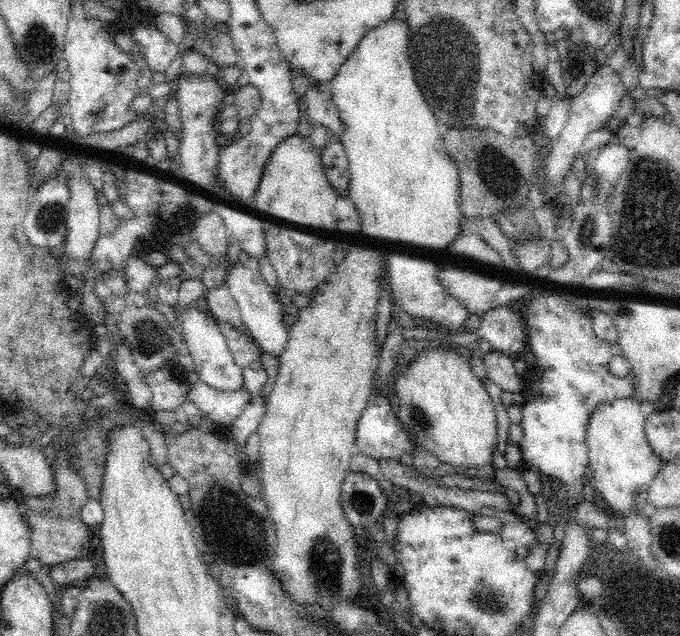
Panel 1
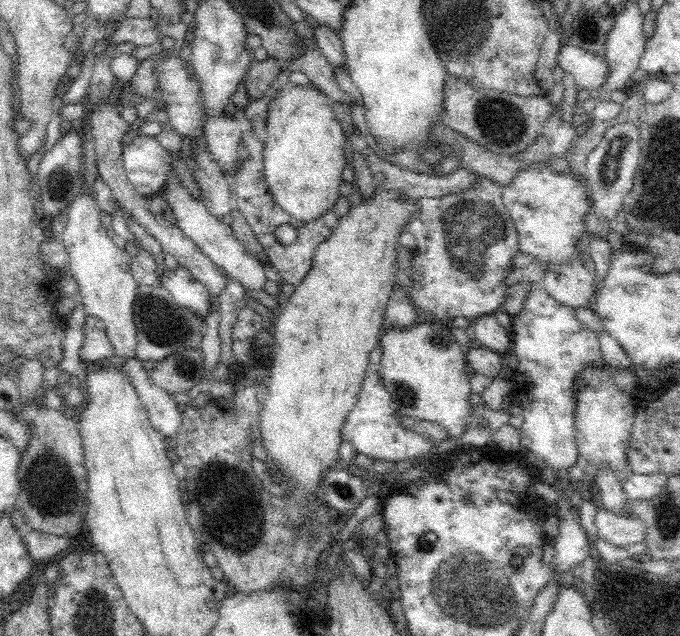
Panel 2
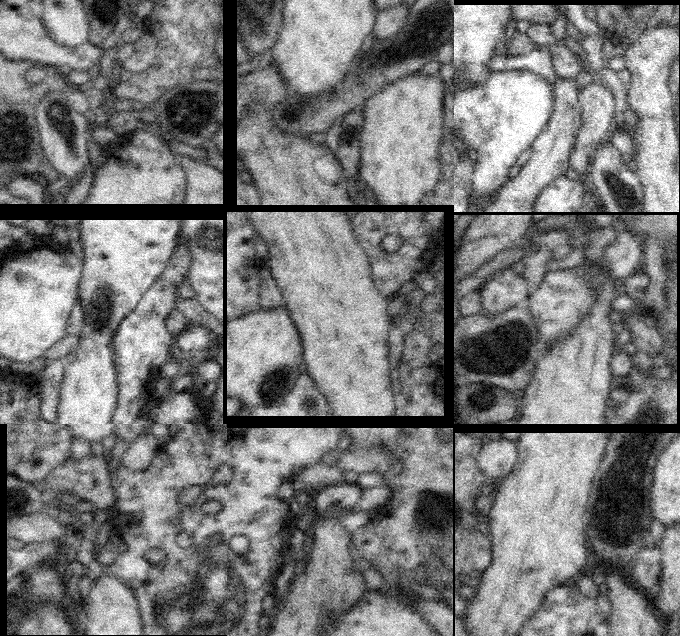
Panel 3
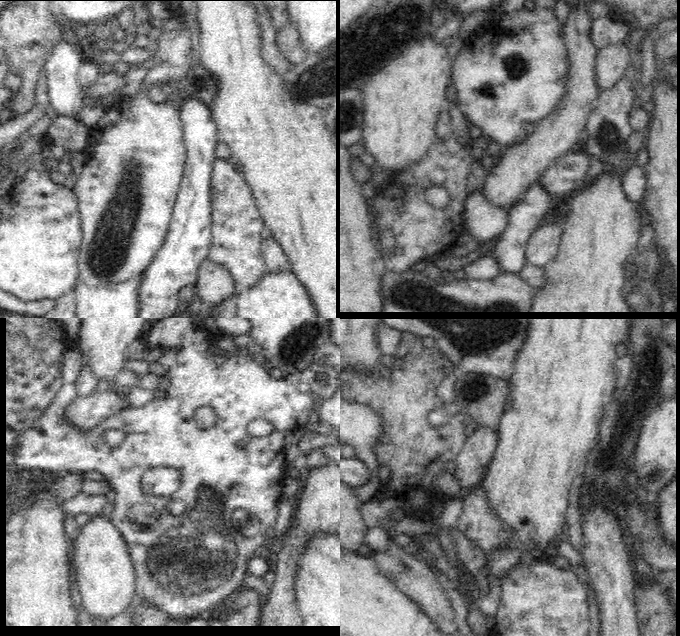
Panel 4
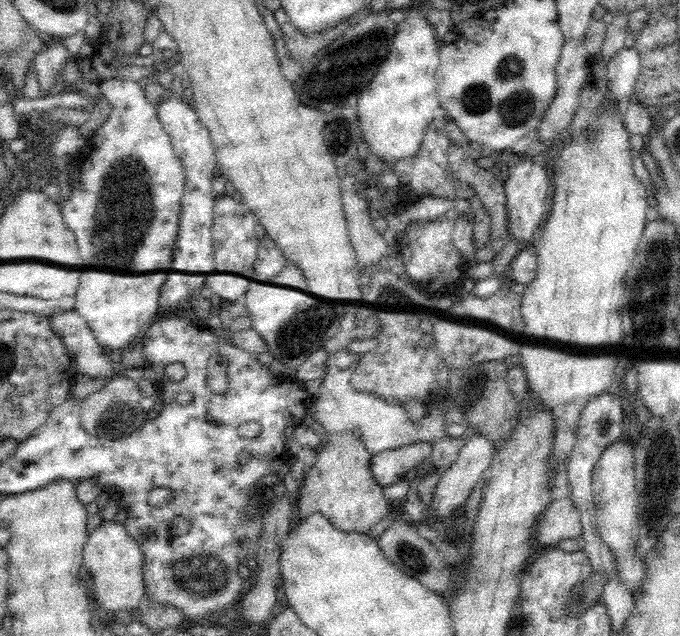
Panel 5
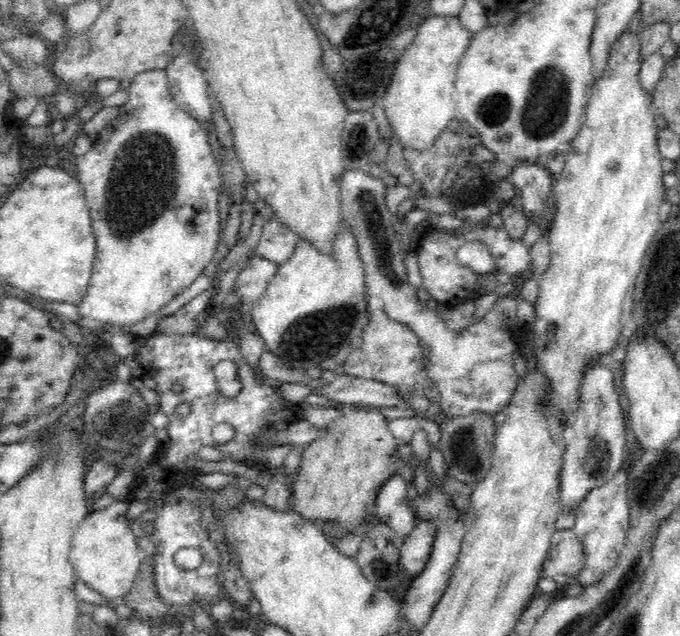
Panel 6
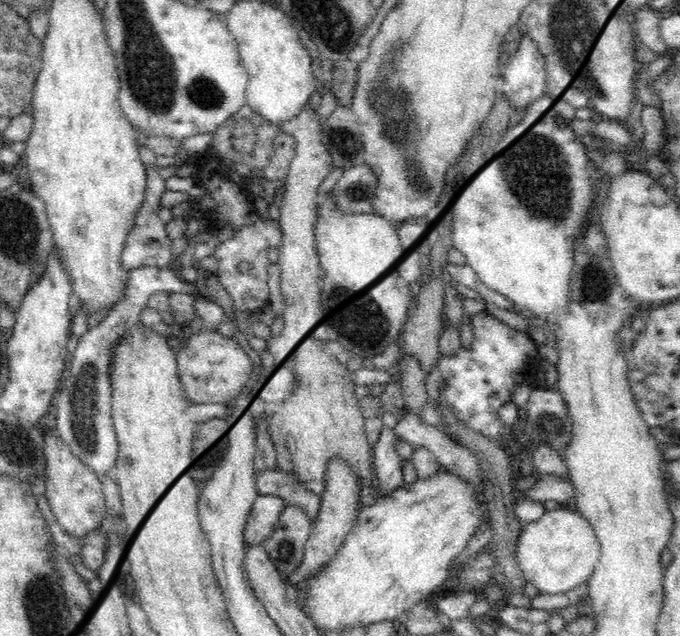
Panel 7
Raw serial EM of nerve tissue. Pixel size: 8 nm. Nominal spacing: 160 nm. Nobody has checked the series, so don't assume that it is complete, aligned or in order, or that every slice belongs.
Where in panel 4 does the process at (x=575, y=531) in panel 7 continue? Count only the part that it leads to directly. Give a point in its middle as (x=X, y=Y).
(x=107, y=580)

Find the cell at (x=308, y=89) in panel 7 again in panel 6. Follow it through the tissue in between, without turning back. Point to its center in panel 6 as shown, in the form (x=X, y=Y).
(x=420, y=104)

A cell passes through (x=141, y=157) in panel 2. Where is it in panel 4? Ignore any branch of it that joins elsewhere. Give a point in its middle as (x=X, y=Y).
(x=571, y=171)

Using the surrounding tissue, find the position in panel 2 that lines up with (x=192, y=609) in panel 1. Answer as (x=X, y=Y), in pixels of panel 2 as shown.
(x=180, y=591)

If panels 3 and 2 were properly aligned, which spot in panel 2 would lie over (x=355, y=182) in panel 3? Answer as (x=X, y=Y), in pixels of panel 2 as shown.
(x=341, y=173)

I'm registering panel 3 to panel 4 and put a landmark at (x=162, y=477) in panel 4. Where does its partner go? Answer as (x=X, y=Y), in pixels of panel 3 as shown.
(x=170, y=516)

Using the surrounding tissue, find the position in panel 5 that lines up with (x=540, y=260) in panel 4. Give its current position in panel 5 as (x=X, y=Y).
(x=537, y=278)

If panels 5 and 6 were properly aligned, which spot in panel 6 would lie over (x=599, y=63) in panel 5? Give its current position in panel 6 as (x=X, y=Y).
(x=621, y=89)

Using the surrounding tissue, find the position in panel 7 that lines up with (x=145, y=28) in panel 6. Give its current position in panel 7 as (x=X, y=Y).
(x=561, y=46)

